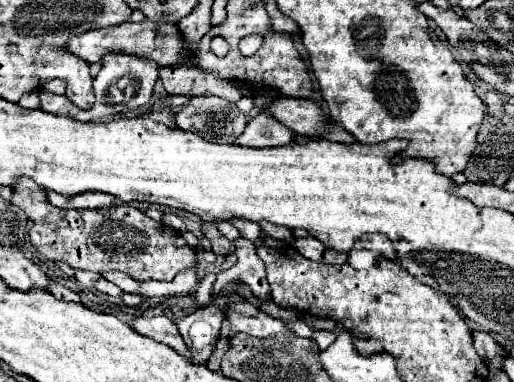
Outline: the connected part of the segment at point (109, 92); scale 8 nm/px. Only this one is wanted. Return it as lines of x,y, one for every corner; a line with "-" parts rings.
105,55
101,63
103,67
93,81
95,105
89,111
85,111
85,121
97,121
101,117
121,113
125,109
141,107
149,101
153,85
159,77
159,67
155,63
149,63
147,59
133,59
133,55

